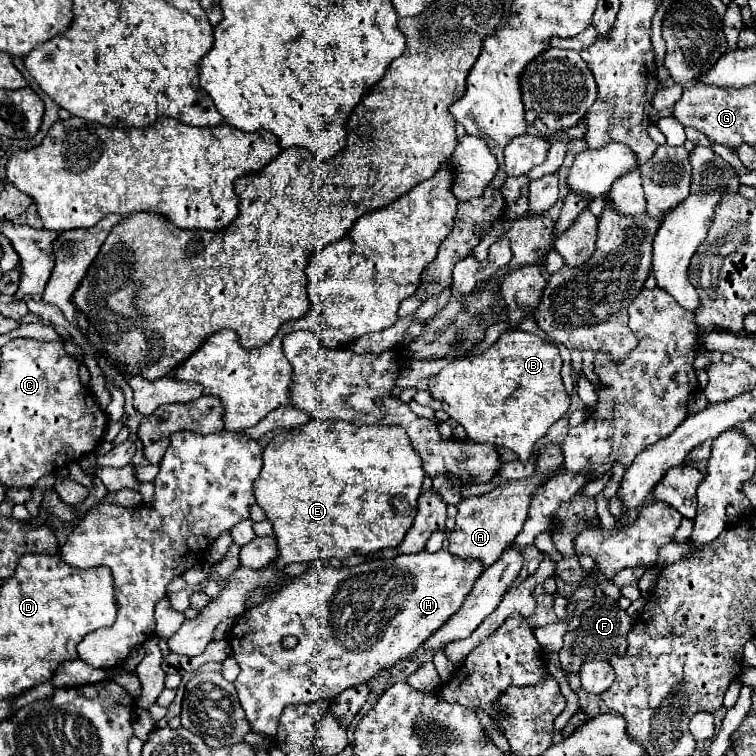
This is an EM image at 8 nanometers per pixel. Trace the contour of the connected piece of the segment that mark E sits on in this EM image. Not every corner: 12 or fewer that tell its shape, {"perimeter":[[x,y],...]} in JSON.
{"perimeter":[[311,419],[253,485],[279,569],[397,547],[425,473],[403,427]]}

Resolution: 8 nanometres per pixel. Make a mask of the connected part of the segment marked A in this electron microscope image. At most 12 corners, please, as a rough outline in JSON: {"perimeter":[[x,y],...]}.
{"perimeter":[[541,447],[537,475],[463,499],[447,551],[493,565],[523,529],[533,493],[563,465]]}

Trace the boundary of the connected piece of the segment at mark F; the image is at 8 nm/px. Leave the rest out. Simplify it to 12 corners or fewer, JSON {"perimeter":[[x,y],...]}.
{"perimeter":[[601,595],[565,633],[565,673],[627,649],[633,619]]}

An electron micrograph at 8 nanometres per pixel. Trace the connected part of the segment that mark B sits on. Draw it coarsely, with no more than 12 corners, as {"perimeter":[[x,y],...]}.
{"perimeter":[[511,329],[427,385],[527,461],[571,405],[557,345]]}

